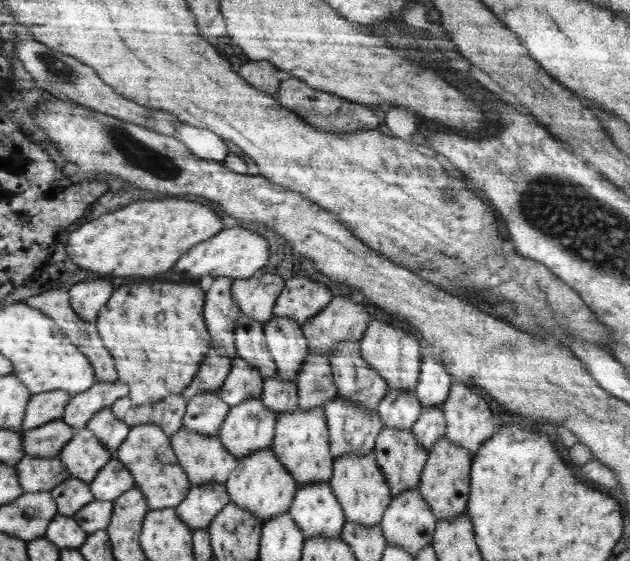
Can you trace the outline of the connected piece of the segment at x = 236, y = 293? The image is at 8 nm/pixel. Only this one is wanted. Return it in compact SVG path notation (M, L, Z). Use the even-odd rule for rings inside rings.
M258 271L248 279L233 280L232 295L243 315L264 325L273 319L277 297L284 287L285 278L280 274Z

